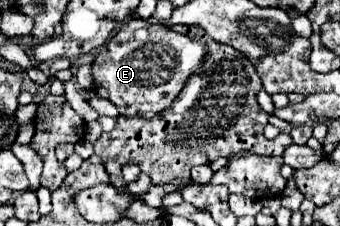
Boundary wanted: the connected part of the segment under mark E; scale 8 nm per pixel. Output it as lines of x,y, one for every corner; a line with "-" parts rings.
129,19
129,23
123,25
97,53
93,61
93,87
99,97
117,105
119,115
151,119
173,103
187,77
201,67
203,57
205,43
175,33
167,25

